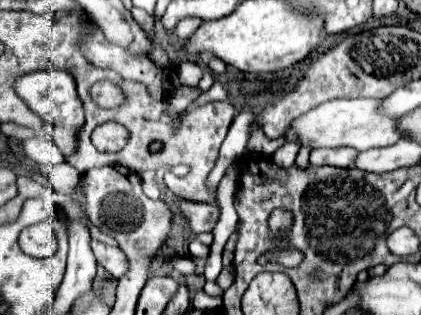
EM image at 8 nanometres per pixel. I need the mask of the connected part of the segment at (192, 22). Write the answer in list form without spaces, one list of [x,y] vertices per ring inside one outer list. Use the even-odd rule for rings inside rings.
[[[186,17],[182,21],[178,21],[178,25],[174,27],[174,35],[180,37],[180,39],[186,39],[186,37],[192,37],[192,33],[198,29],[200,25],[200,17]]]

